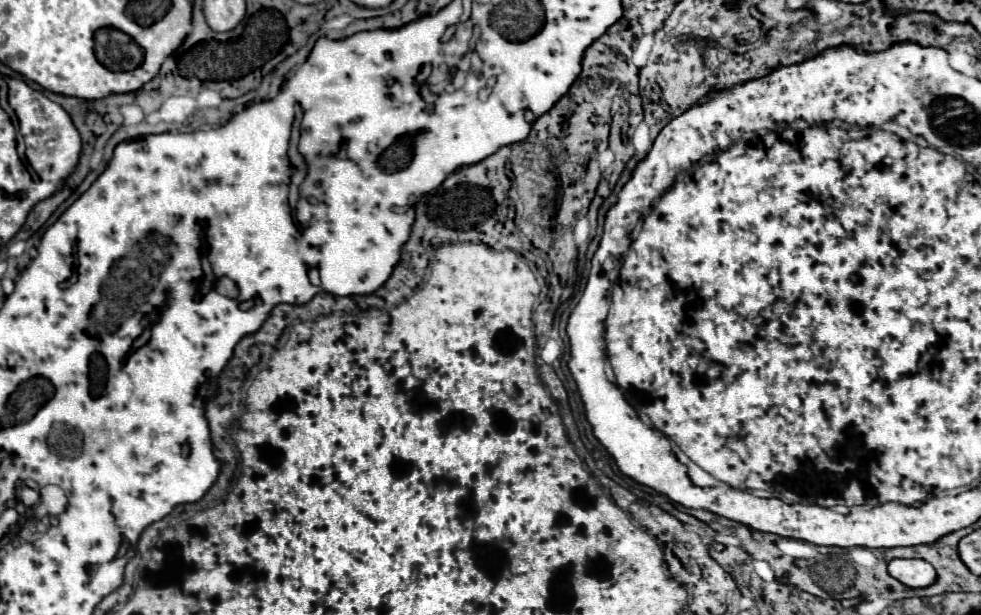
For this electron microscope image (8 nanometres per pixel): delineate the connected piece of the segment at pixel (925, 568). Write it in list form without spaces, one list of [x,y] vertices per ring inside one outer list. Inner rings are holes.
[[[893,559],[889,561],[889,575],[913,589],[929,587],[937,579],[933,565],[923,559]]]

